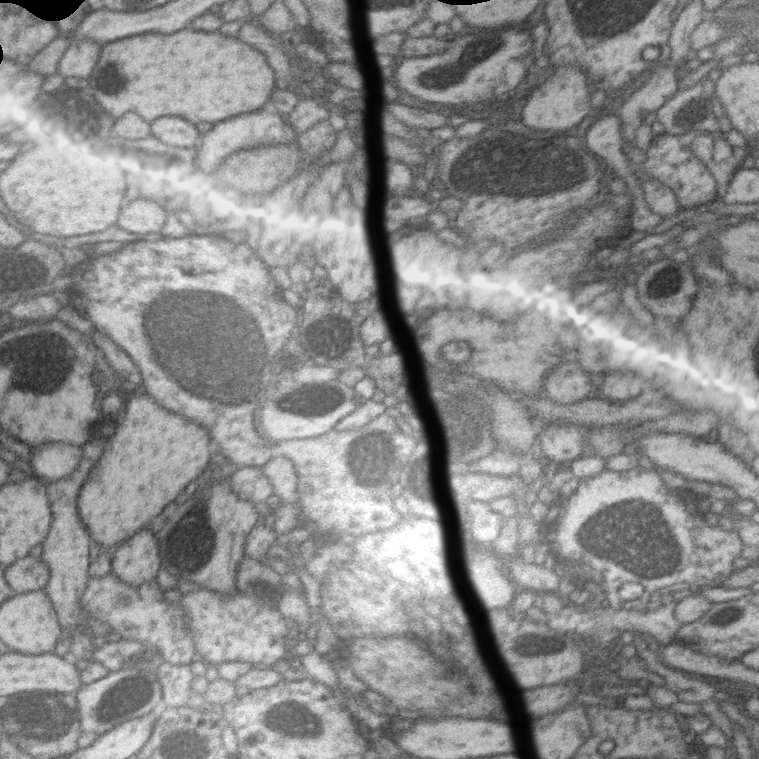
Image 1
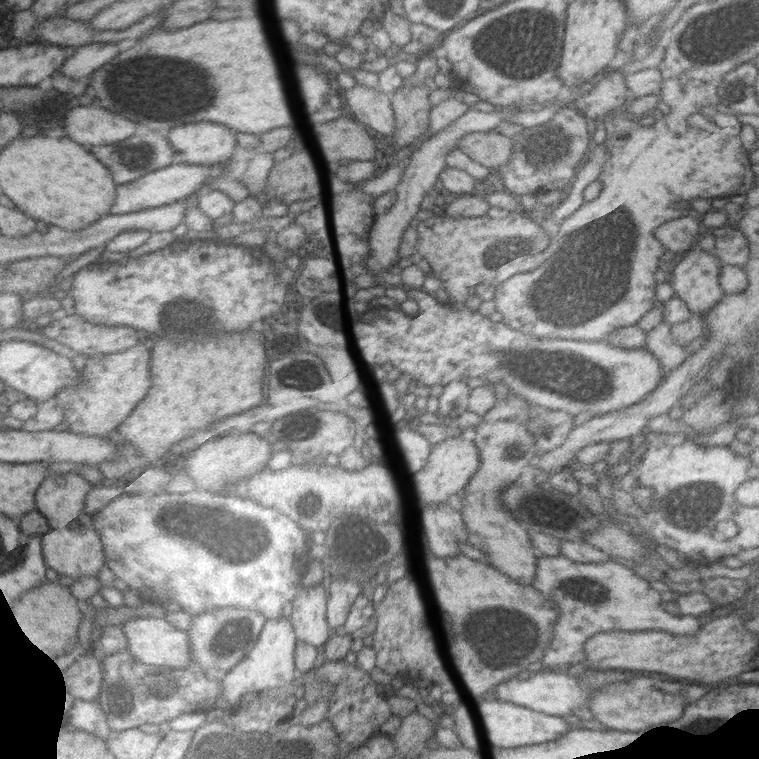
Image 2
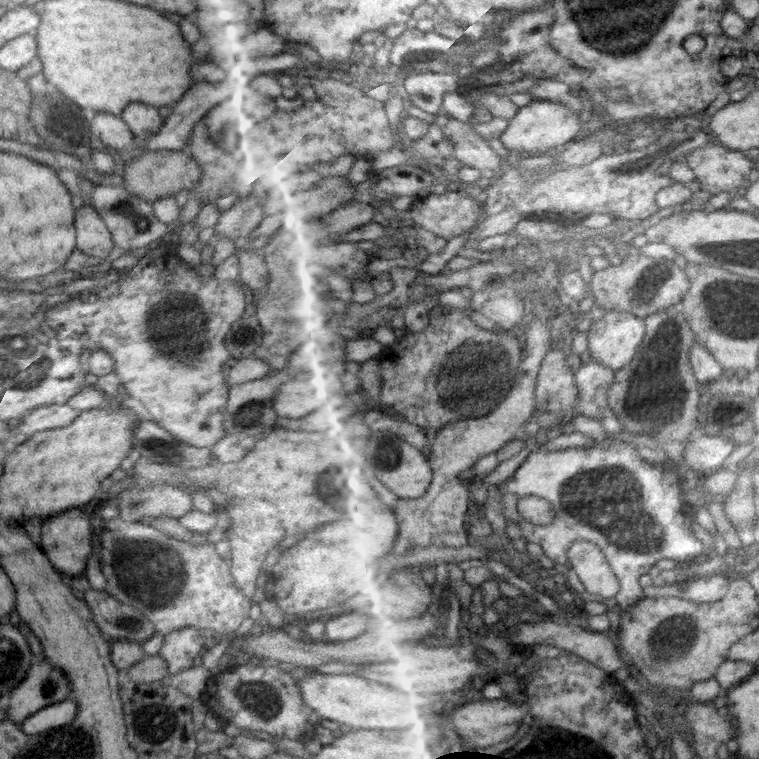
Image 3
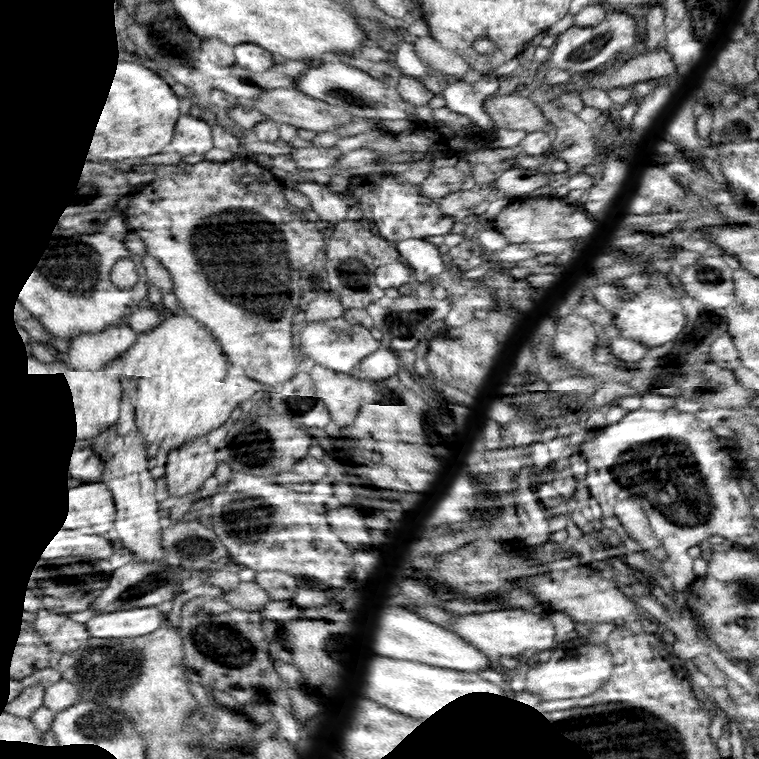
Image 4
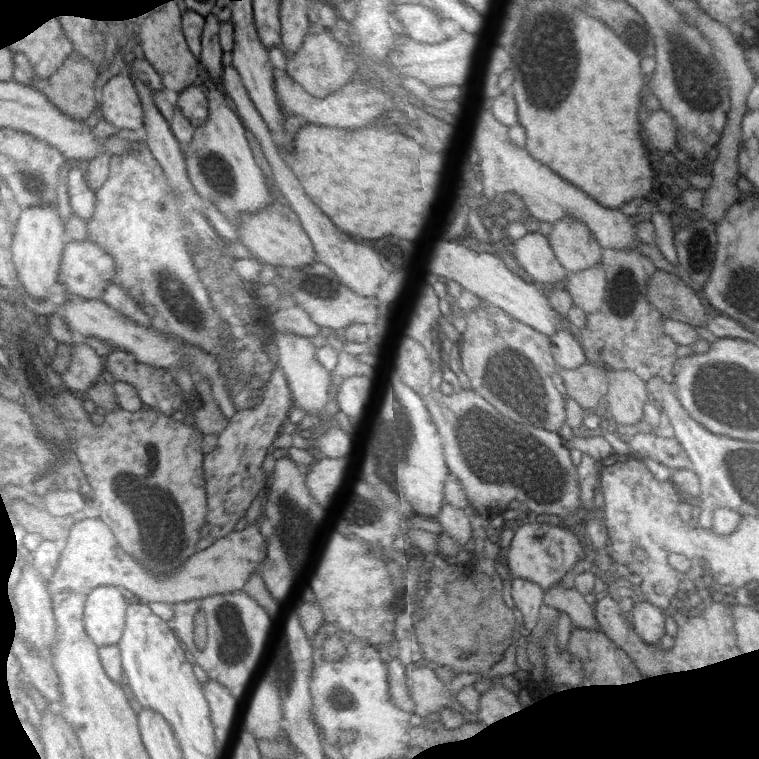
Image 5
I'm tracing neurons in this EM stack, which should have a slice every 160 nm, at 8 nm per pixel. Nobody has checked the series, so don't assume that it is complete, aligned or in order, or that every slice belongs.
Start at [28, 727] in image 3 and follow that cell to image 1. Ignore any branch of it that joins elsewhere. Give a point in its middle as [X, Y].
[112, 749]

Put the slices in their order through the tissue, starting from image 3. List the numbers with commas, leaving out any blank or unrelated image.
3, 4, 1, 2, 5

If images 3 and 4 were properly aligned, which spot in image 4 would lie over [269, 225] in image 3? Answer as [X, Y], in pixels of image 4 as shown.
[350, 186]

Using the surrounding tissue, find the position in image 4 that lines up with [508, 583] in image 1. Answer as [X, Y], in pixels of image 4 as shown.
[554, 513]

